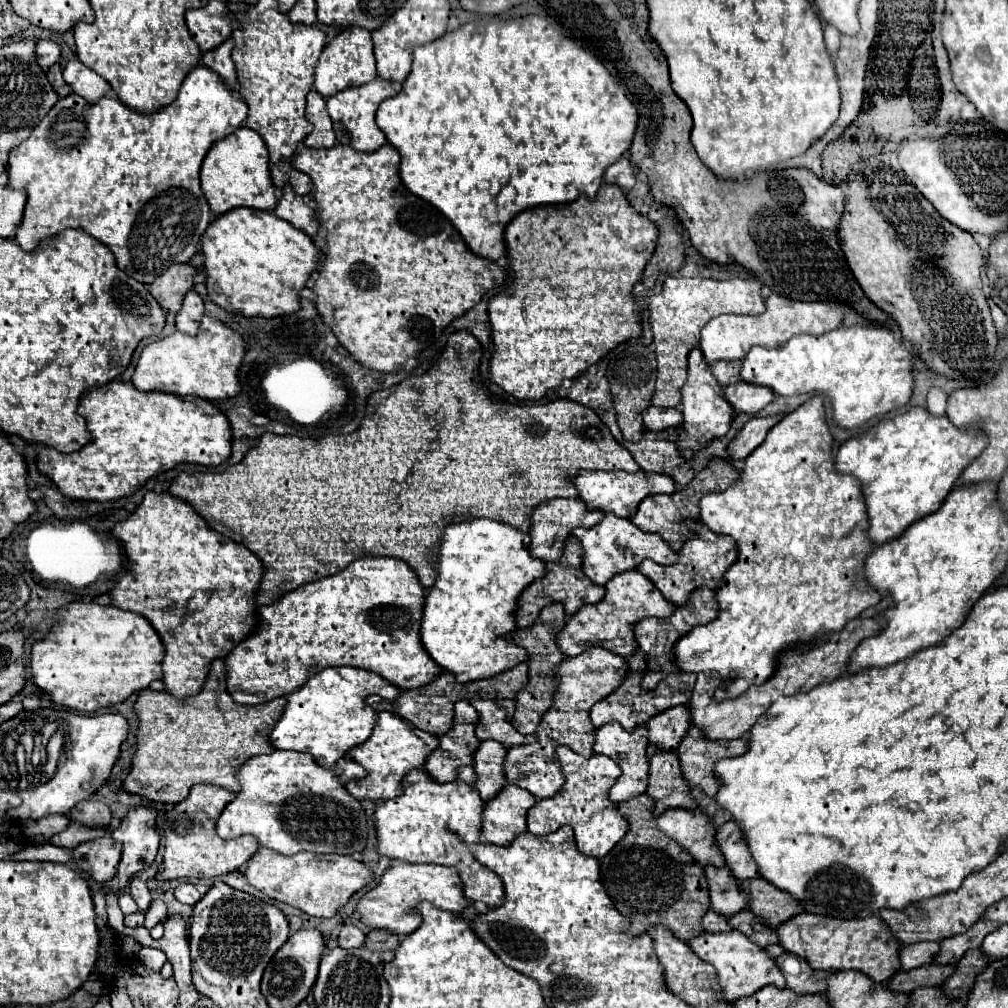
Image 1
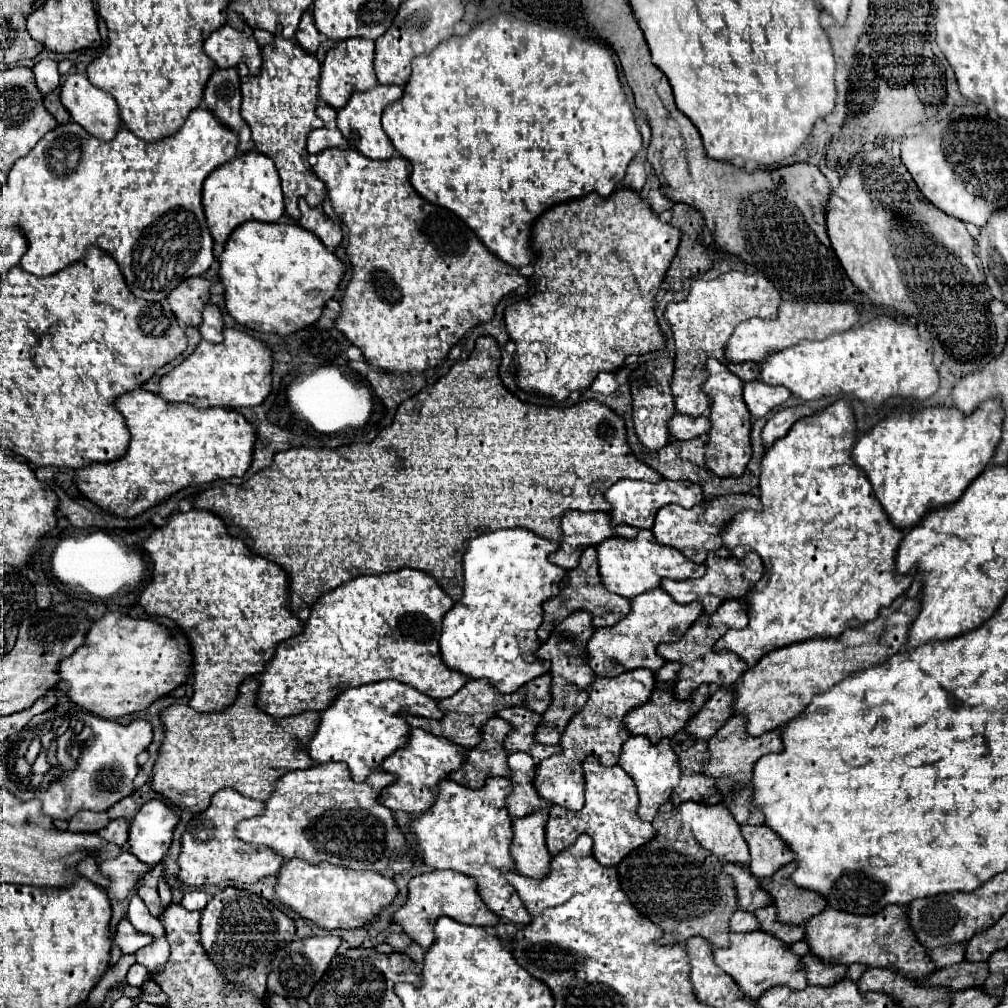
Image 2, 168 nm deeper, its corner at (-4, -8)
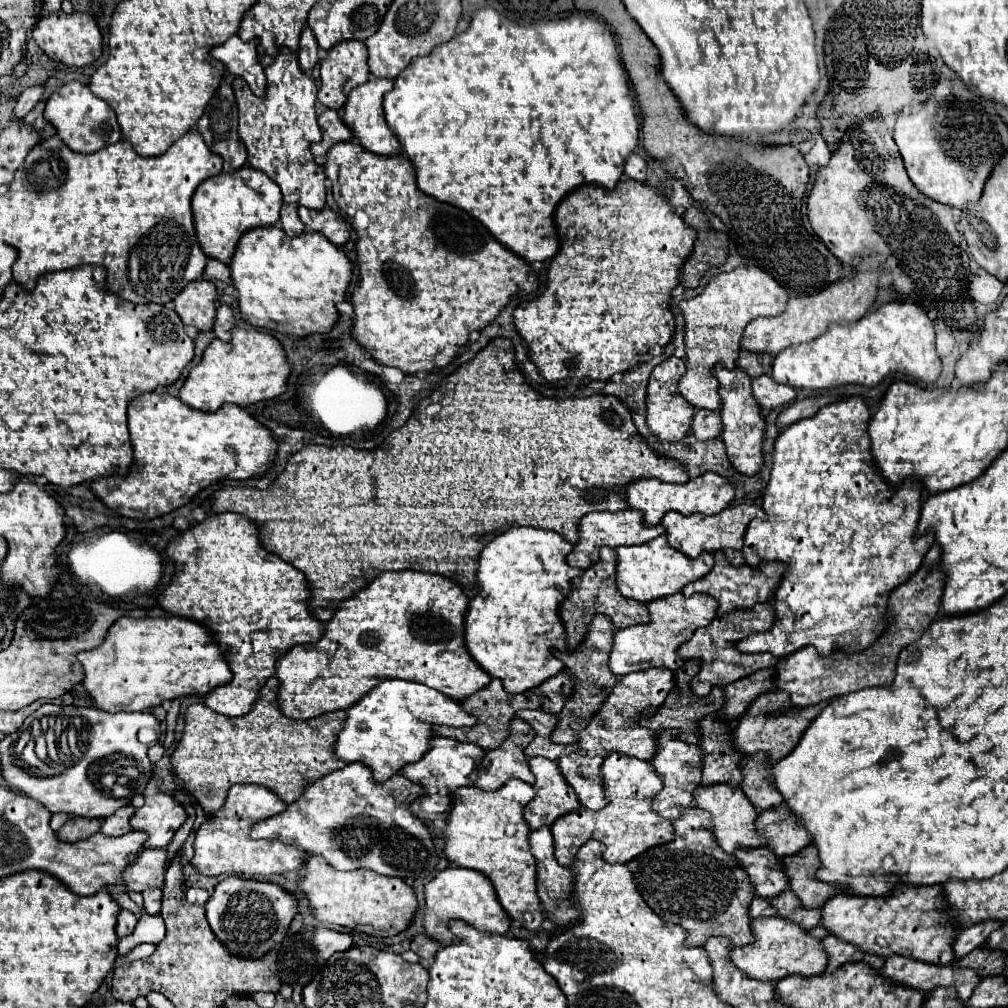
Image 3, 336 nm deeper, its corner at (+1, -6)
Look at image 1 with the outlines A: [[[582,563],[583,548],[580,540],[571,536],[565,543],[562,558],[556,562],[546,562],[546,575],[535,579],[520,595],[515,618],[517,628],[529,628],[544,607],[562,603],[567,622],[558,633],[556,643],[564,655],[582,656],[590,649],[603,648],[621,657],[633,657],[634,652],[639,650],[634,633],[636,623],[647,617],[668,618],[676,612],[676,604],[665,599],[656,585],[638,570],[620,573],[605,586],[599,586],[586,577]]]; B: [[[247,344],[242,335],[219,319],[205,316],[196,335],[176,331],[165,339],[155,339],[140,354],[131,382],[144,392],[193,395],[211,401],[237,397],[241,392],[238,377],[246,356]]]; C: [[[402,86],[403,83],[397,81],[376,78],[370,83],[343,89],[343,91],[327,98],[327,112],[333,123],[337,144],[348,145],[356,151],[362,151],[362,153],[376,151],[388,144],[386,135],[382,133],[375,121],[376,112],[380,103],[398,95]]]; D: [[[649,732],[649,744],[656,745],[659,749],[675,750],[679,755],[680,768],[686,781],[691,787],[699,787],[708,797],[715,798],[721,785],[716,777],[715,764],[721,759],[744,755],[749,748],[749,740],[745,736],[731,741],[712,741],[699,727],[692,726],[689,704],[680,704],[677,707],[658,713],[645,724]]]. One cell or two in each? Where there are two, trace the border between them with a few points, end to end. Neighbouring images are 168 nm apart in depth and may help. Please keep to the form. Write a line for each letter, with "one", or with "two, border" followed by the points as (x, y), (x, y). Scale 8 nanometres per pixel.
A: two, border (605, 586), (603, 598), (599, 602), (585, 604), (567, 618)
B: one
C: one
D: two, border (691, 725), (679, 742), (676, 750)

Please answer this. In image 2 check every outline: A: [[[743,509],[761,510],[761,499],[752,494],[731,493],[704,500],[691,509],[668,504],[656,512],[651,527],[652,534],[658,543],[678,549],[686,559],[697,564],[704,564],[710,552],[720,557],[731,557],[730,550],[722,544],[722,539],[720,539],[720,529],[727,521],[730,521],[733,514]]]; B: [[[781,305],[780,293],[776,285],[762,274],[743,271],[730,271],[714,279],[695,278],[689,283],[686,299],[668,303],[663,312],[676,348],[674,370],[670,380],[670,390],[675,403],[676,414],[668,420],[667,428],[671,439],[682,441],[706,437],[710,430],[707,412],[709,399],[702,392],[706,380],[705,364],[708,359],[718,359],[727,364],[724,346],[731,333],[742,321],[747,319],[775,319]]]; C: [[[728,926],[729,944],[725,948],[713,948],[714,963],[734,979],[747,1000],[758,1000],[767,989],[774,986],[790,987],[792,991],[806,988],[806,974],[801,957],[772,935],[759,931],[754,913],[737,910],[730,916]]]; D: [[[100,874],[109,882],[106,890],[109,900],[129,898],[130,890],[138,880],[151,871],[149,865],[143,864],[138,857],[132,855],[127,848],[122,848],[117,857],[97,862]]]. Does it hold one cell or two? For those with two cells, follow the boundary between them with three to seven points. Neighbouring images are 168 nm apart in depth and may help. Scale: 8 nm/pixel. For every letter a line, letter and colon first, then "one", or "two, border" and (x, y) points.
A: one
B: two, border (676, 414), (699, 415), (703, 413), (705, 415)
C: two, border (758, 930), (744, 932), (730, 932)
D: one

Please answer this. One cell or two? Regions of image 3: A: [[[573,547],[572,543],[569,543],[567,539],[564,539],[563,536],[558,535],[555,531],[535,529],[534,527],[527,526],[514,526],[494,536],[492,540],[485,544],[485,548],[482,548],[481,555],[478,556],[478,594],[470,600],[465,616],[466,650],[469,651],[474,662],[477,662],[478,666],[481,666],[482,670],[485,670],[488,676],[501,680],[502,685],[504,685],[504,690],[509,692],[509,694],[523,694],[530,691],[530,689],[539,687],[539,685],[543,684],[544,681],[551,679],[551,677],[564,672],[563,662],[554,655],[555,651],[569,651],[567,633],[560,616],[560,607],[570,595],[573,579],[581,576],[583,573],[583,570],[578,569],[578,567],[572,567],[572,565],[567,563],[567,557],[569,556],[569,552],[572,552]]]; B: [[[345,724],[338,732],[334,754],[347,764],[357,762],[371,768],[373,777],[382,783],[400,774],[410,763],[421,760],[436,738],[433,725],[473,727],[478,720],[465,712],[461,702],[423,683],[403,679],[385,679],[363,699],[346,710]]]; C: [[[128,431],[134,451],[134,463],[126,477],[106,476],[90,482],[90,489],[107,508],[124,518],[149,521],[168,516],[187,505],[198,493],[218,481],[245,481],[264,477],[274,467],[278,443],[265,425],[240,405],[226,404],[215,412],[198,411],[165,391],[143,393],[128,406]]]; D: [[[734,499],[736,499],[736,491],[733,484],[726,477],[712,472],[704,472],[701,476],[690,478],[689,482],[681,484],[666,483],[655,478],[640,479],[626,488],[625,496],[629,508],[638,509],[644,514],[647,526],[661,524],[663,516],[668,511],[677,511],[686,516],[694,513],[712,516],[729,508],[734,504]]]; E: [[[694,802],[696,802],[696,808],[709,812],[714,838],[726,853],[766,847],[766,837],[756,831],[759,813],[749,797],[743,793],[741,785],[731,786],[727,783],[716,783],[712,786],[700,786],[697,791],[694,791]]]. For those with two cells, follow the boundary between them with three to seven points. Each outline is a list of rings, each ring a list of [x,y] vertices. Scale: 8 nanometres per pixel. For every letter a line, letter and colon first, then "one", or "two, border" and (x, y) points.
A: one
B: one
C: one
D: one
E: one

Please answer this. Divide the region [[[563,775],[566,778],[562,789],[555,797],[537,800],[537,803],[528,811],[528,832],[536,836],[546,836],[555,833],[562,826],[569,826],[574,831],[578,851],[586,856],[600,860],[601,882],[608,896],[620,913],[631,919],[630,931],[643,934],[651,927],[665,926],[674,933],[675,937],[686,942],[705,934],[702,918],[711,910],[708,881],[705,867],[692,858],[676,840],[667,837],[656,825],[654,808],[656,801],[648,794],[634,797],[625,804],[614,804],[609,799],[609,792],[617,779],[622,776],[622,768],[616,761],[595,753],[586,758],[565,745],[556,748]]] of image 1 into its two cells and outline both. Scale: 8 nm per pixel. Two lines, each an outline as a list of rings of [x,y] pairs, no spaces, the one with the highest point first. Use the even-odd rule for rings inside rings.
[[[565,745],[557,747],[556,754],[566,781],[555,797],[537,800],[529,809],[528,832],[536,836],[546,836],[555,833],[562,826],[569,826],[574,831],[578,851],[601,860],[629,830],[628,820],[620,813],[618,804],[609,799],[610,789],[622,776],[622,768],[607,755],[595,753],[586,758]]]
[[[648,794],[634,797],[625,804],[618,804],[620,813],[624,814],[629,823],[629,830],[623,839],[600,860],[601,882],[608,896],[620,913],[631,919],[630,931],[643,934],[651,927],[665,926],[674,933],[675,937],[686,942],[705,934],[702,918],[711,910],[708,881],[705,875],[705,867],[692,858],[692,855],[684,849],[676,840],[667,837],[656,825],[654,808],[656,801]]]

